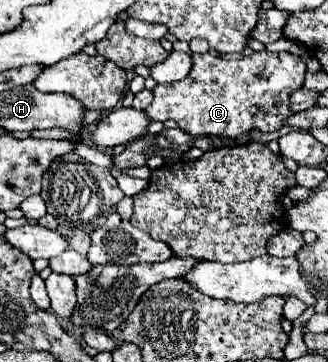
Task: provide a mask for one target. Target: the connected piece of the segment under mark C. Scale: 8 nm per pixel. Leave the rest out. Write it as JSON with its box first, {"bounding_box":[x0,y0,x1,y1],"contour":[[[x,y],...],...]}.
{"bounding_box":[144,51,306,139],"contour":[[[254,51],[248,57],[224,61],[210,53],[192,53],[192,69],[184,81],[172,83],[172,85],[156,85],[154,89],[154,101],[144,111],[150,121],[176,121],[180,129],[192,135],[208,135],[208,137],[230,137],[238,139],[252,129],[258,129],[262,133],[276,131],[284,127],[284,121],[292,115],[288,97],[292,91],[302,87],[306,65],[300,57],[292,53],[270,53],[270,51]]]}

